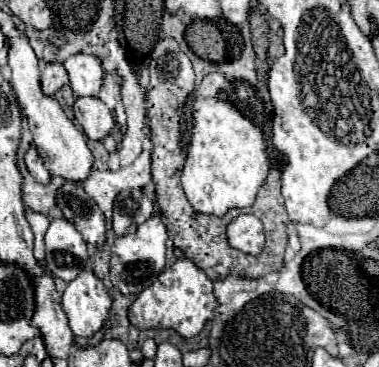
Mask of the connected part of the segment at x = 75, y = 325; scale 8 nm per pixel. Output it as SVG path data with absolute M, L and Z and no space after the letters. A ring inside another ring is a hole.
M82 269L74 281L68 283L62 295L62 307L68 317L70 329L76 337L92 337L108 319L112 299L104 283L92 273Z

